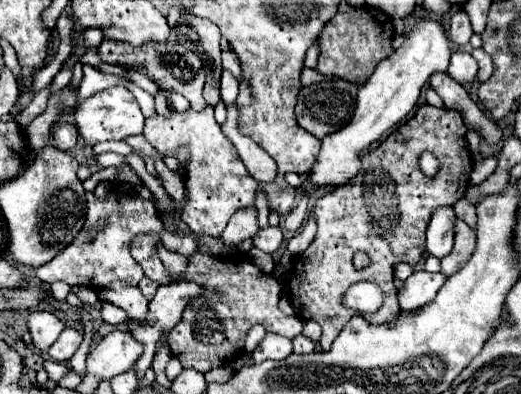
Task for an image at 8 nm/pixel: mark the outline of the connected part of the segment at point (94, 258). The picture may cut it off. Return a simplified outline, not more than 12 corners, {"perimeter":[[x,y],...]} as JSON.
{"perimeter":[[122,191],[86,193],[80,235],[34,269],[42,283],[138,285],[134,237],[160,235],[172,252],[193,233],[164,229],[154,203]]}

